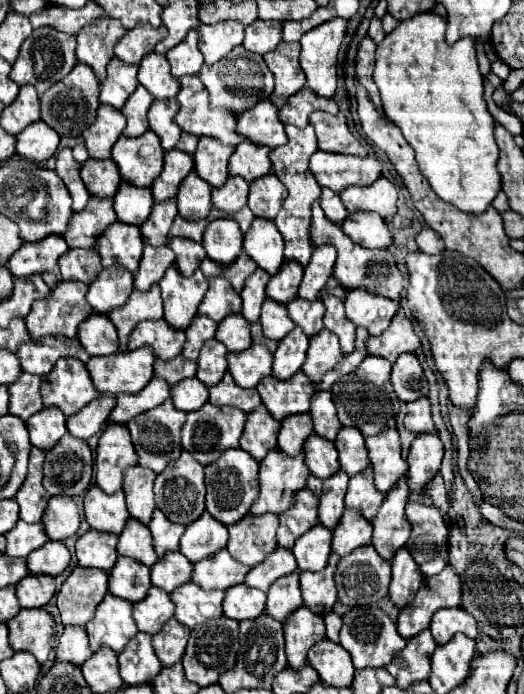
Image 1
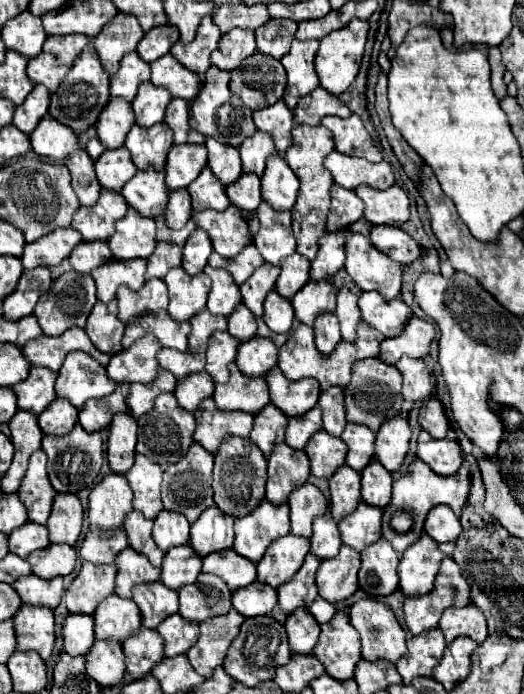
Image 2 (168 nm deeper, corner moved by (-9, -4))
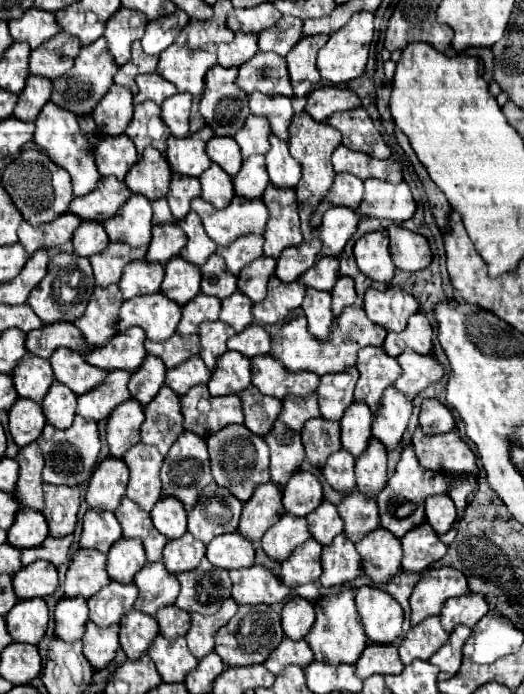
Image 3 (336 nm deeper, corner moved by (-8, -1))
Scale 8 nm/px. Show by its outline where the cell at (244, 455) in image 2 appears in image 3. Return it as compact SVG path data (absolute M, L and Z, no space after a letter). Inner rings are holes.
M230 424L222 428L220 432L206 438L208 442L208 454L210 454L210 468L212 476L218 482L218 486L226 486L240 502L248 502L254 494L256 486L270 480L268 474L268 446L266 442L252 434L242 424Z

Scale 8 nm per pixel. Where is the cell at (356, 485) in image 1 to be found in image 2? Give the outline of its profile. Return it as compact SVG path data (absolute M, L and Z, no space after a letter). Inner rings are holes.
M371 459L369 465L361 471L361 495L363 501L375 507L385 509L391 501L391 473L377 461Z

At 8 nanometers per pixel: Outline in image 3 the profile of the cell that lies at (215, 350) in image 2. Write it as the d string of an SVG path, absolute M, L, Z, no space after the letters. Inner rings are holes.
M220 320L200 324L200 358L210 370L216 368L216 360L228 350L226 342L234 334L236 332Z

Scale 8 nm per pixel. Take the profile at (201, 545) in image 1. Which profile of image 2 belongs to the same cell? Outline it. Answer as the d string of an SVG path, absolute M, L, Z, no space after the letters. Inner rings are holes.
M209 507L191 525L191 547L205 557L207 553L233 547L233 523L235 519L223 513L219 507Z

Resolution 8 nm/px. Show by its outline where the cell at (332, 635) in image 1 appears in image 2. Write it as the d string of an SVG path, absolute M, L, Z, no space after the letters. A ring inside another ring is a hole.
M317 597L317 599L311 603L309 613L317 619L317 623L327 623L327 621L331 621L331 617L335 615L335 607L333 607L331 603L323 601L321 597Z

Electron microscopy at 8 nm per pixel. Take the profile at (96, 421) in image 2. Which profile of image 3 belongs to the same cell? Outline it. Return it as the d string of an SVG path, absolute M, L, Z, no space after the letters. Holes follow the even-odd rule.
M126 370L108 372L108 378L100 386L96 386L92 392L78 396L76 412L82 418L90 418L94 422L108 418L118 404L130 400L128 380L130 380L130 372Z

